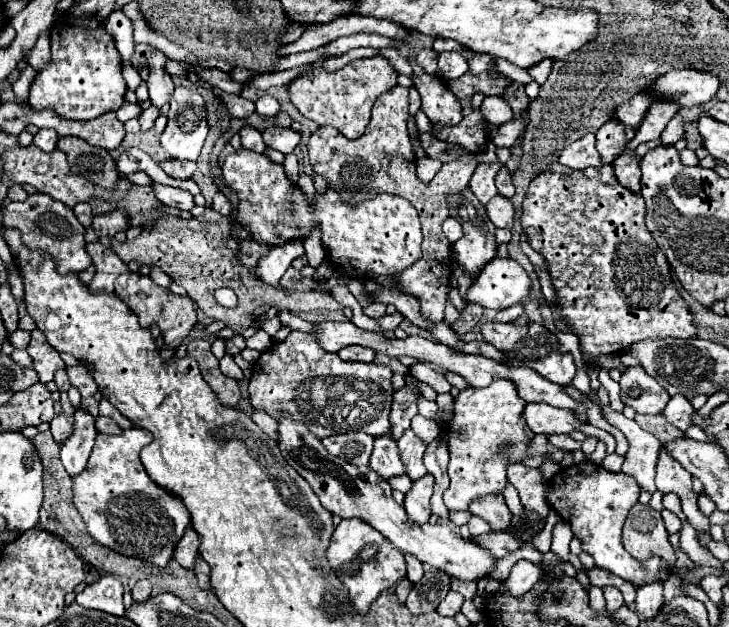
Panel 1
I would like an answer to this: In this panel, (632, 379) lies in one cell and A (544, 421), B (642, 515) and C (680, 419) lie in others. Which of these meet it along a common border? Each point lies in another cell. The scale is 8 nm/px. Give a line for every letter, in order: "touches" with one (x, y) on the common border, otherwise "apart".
A: apart
B: apart
C: touches (666, 405)

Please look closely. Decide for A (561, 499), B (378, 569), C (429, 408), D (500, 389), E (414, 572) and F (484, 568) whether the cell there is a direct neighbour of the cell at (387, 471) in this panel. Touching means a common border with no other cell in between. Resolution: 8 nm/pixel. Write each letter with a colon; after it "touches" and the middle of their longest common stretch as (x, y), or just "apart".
A: apart
B: apart
C: apart
D: apart
E: apart
F: touches (377, 473)

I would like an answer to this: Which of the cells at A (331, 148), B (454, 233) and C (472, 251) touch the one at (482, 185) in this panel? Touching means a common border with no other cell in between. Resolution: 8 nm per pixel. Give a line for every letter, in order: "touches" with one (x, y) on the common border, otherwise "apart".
A: touches (471, 175)
B: apart
C: touches (476, 197)

